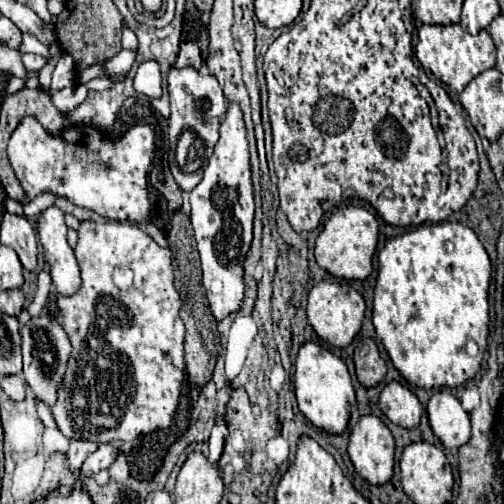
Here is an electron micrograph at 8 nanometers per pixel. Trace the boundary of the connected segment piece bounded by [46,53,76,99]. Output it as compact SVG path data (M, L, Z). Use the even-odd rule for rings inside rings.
M62 53L60 61L58 61L54 73L52 73L52 85L50 85L50 89L46 91L48 97L52 99L54 93L70 87L70 85L74 83L74 77L76 77L76 73L74 73L74 61L72 61L72 57L70 57L68 53Z

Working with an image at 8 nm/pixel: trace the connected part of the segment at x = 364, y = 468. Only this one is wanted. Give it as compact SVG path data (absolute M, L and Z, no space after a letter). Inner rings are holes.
M364 415L352 427L348 455L354 469L372 485L382 485L394 471L394 437L376 415Z

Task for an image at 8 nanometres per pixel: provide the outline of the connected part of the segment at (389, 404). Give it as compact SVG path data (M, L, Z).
M398 381L386 383L386 387L380 393L378 407L382 413L400 427L418 427L422 417L422 405L418 397Z

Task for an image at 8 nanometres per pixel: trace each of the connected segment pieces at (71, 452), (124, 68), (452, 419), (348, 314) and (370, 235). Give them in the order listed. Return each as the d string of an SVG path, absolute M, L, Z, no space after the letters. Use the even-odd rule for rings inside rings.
M72 439L72 441L70 441L70 449L68 449L68 453L66 453L66 461L68 461L70 471L74 471L74 473L80 471L84 459L86 459L90 453L94 453L94 449L98 449L98 445L92 443L92 441Z
M122 49L116 57L112 57L110 61L104 63L104 69L108 73L128 73L130 67L132 67L132 63L134 63L134 59L136 59L136 51Z
M434 391L426 405L426 413L434 435L444 447L458 449L470 439L470 417L450 391Z
M320 281L308 293L308 323L318 337L334 347L346 347L356 337L364 321L366 303L364 297L346 281Z
M360 205L338 207L330 215L330 219L326 221L324 229L316 239L316 261L322 269L326 269L330 275L338 279L366 279L372 273L372 257L376 251L376 243L378 221L368 209Z

